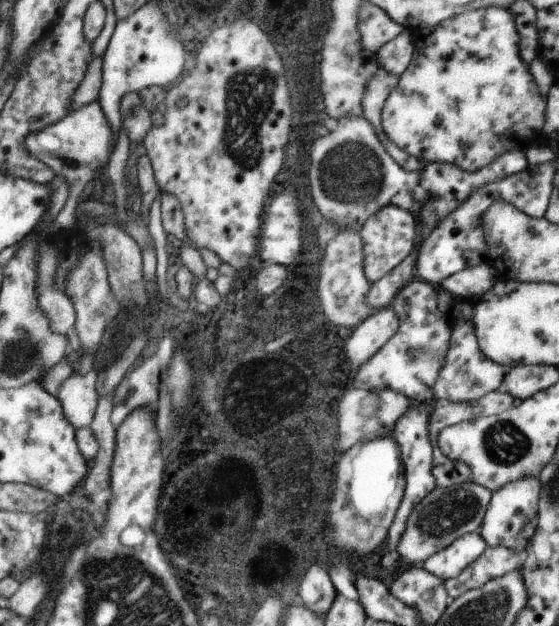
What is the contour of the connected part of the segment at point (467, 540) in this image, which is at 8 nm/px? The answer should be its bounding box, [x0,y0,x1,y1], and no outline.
[424,532,488,580]

